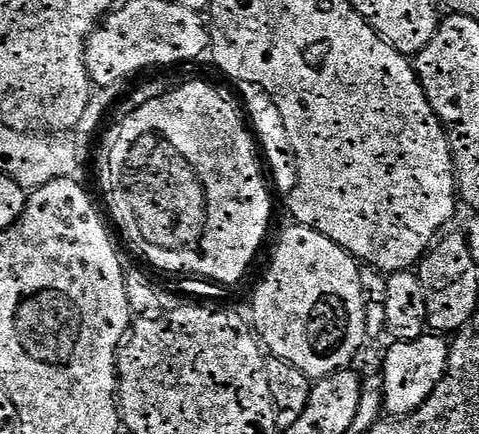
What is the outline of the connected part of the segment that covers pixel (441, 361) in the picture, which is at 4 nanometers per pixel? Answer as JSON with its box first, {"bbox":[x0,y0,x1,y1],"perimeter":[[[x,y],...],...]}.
{"bbox":[380,333,450,417],"perimeter":[[[427,333],[422,338],[404,343],[391,342],[390,352],[382,363],[380,376],[383,379],[385,414],[390,417],[413,415],[428,401],[438,388],[438,382],[446,376],[446,362],[450,360],[450,343],[441,334]]]}

